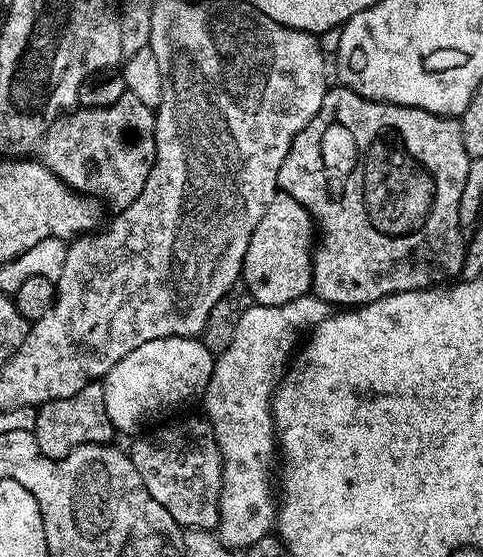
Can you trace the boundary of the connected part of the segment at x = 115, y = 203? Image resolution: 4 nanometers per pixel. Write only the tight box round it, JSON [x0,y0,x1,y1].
[38,94,156,210]

